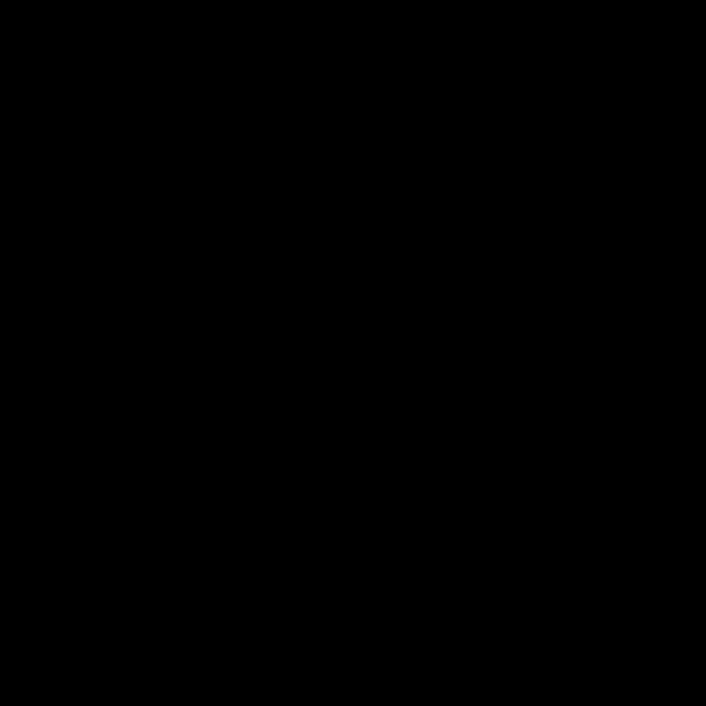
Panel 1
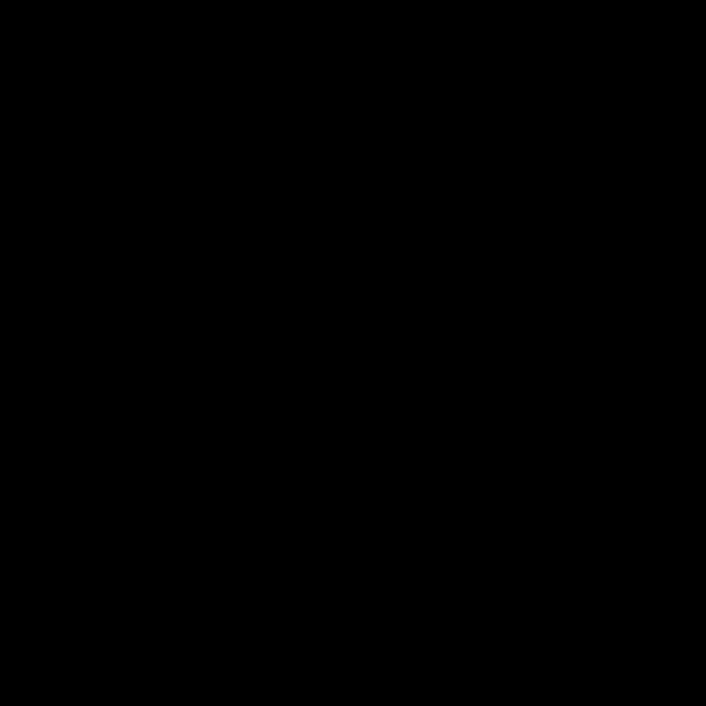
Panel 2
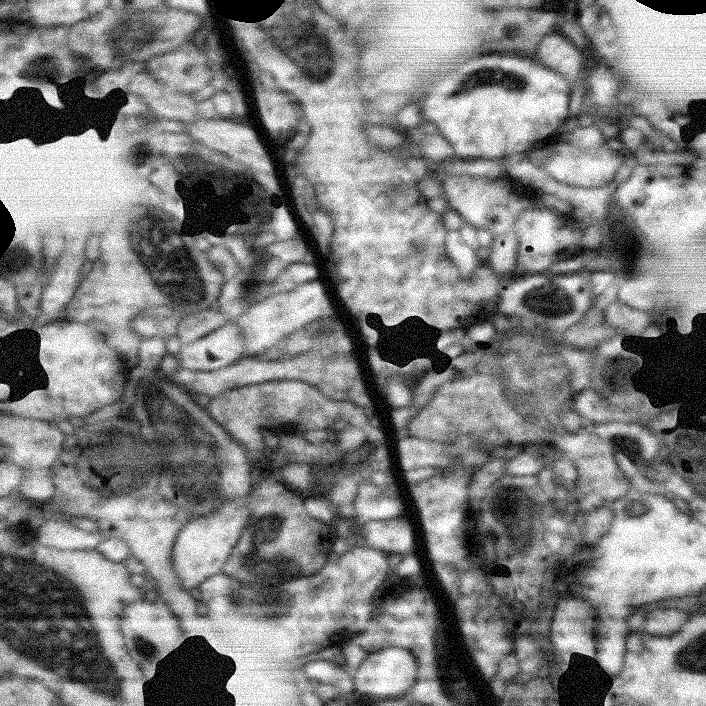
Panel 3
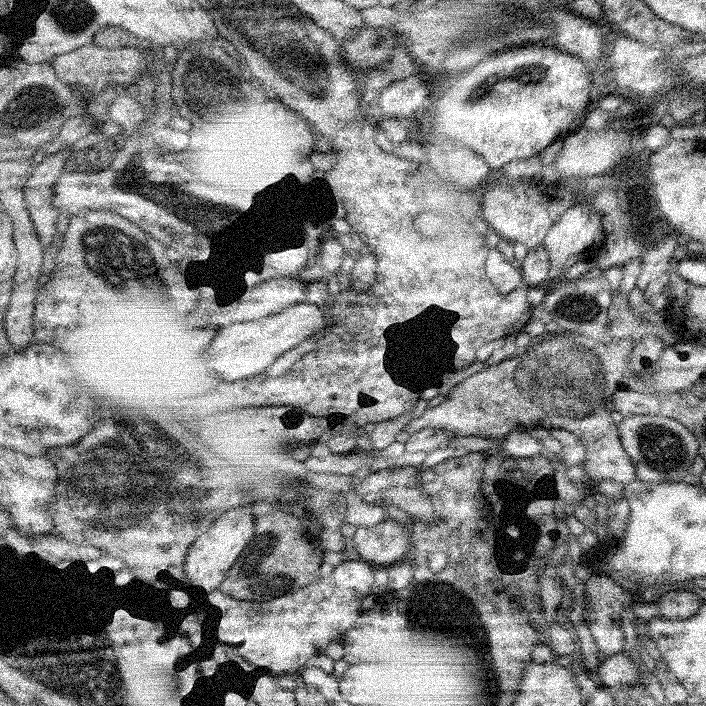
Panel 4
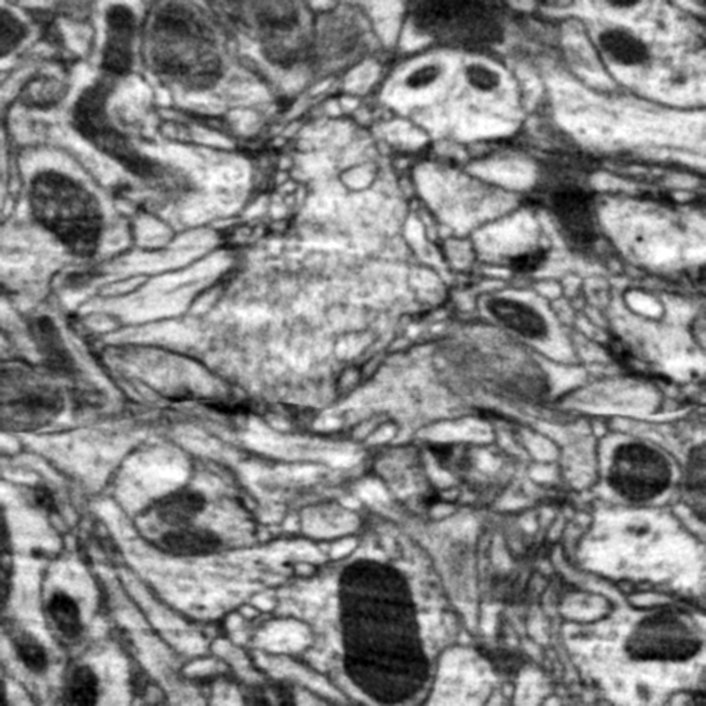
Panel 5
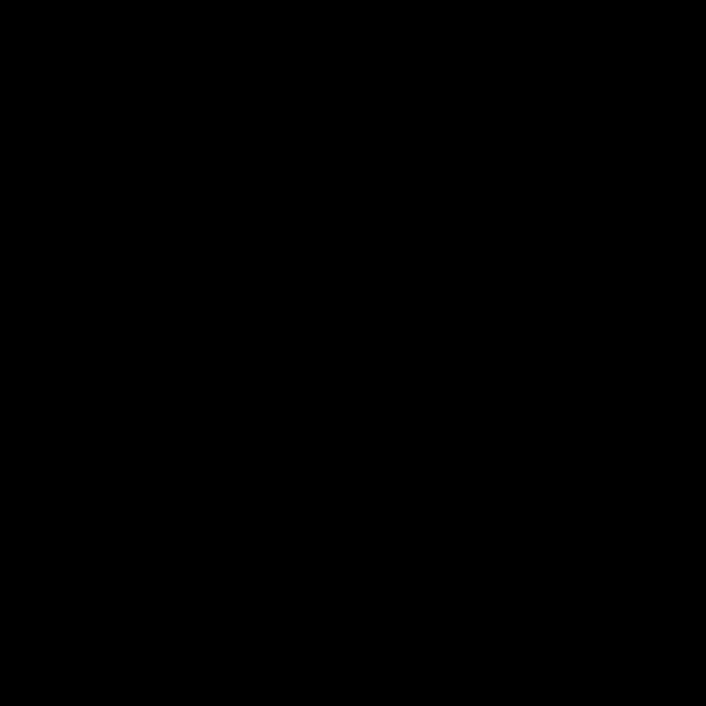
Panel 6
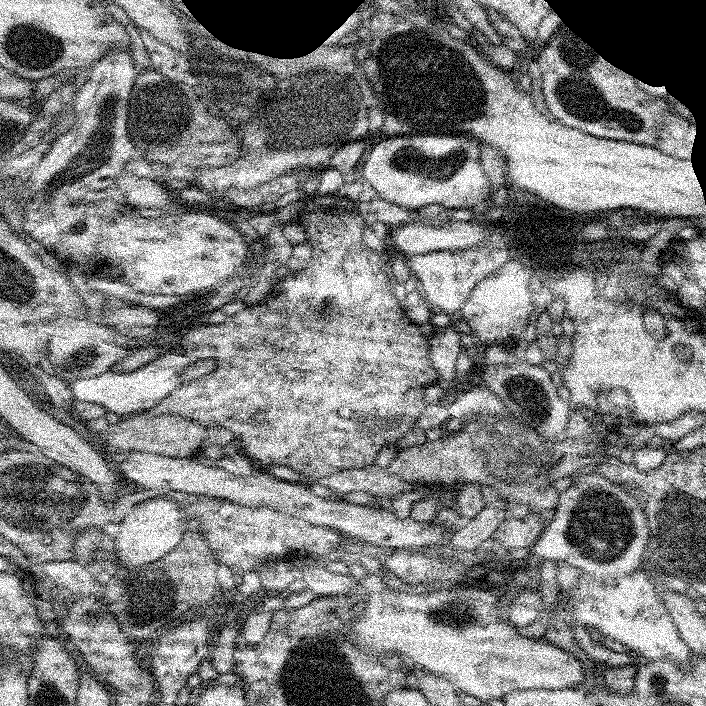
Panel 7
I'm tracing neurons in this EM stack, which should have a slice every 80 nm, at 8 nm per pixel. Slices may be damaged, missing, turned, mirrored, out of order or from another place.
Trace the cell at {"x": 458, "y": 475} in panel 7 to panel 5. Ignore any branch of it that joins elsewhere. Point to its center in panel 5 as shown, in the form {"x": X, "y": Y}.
{"x": 488, "y": 376}

